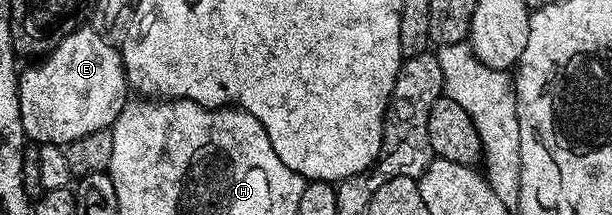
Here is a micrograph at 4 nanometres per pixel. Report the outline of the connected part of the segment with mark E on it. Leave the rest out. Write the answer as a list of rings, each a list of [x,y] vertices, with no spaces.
[[[84,24],[79,29],[72,32],[69,36],[65,36],[65,40],[61,40],[61,44],[57,44],[57,48],[52,50],[50,54],[46,55],[42,60],[36,61],[27,71],[18,75],[19,79],[19,107],[21,108],[21,124],[23,125],[24,135],[28,139],[31,138],[35,144],[53,144],[54,146],[61,146],[66,148],[73,140],[81,140],[81,136],[89,136],[89,132],[97,132],[98,130],[106,130],[115,121],[117,116],[122,112],[123,107],[129,101],[129,87],[127,85],[127,74],[123,70],[123,55],[118,49],[115,50],[98,34],[95,30],[90,30],[90,25]]]

